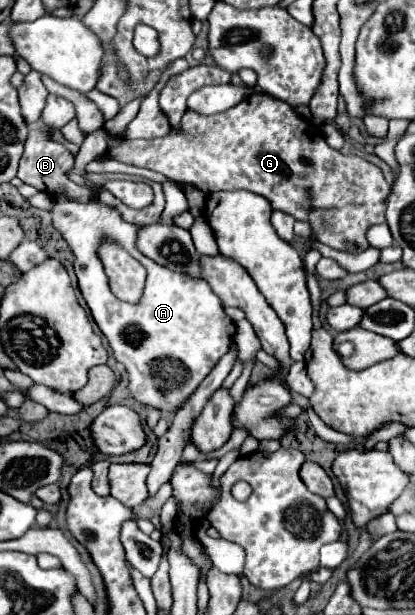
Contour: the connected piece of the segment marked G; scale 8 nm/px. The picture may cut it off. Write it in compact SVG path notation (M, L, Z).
M253 92L233 108L211 116L187 110L181 124L183 132L171 130L169 136L151 140L121 140L121 144L111 146L107 152L119 162L161 172L167 178L181 184L191 184L205 194L219 190L247 190L259 194L271 202L273 210L281 210L285 214L291 214L295 220L307 222L311 226L311 234L321 244L327 244L329 248L339 252L357 254L367 250L367 230L375 224L385 222L391 184L387 184L383 172L361 156L333 150L325 142L325 138L321 140L321 144L315 144L319 130L309 120L301 118L287 102L271 94Z

